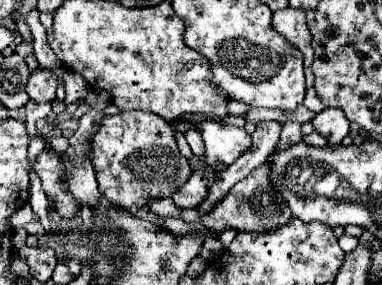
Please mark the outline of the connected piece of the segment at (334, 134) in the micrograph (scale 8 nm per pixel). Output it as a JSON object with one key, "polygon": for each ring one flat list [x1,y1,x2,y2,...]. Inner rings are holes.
{"polygon":[[323,109,321,113,315,115,311,121,315,125,315,131,325,135,331,145,337,145,343,141,343,137,349,133,349,121,345,119,343,111,339,109]]}

